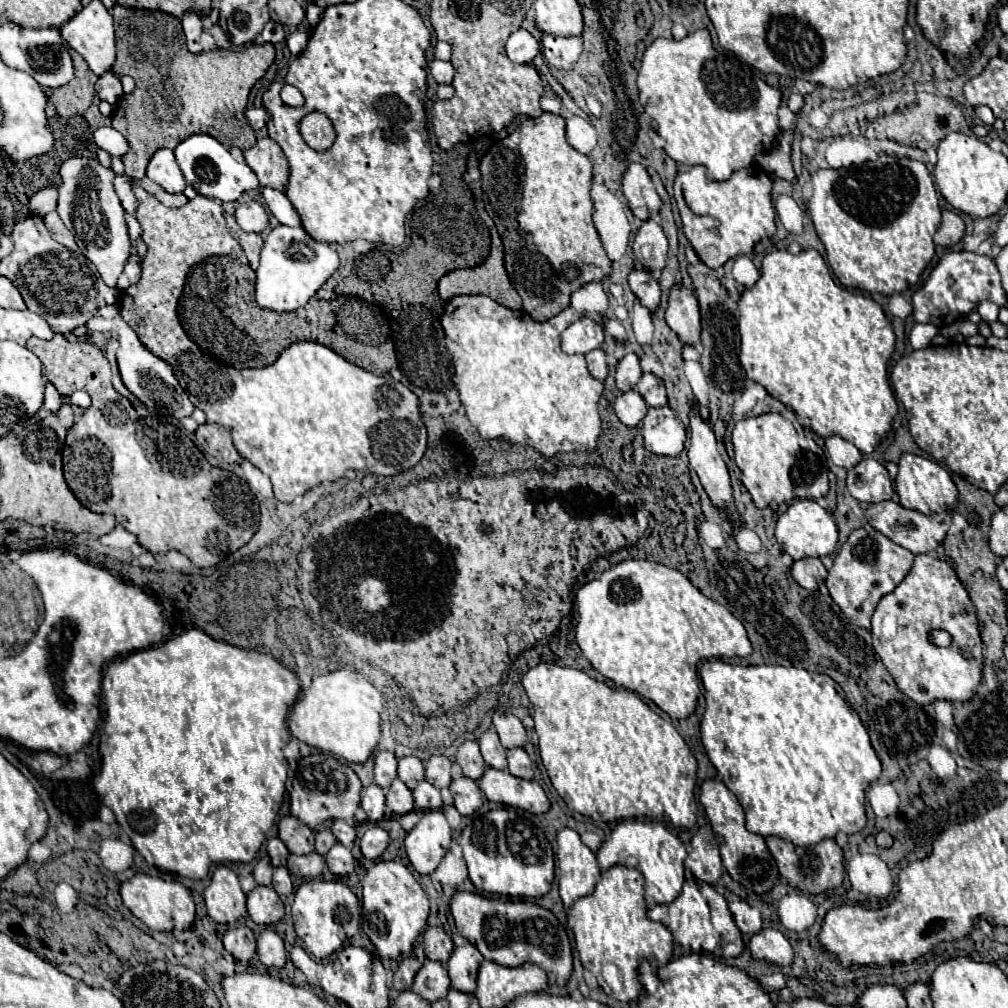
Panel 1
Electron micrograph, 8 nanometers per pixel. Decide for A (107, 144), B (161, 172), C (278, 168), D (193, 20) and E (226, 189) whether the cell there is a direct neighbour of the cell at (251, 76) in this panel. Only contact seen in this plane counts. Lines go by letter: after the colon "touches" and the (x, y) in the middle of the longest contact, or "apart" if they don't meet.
A: touches (124, 139)
B: touches (152, 156)
C: touches (250, 146)
D: touches (185, 40)
E: touches (200, 133)

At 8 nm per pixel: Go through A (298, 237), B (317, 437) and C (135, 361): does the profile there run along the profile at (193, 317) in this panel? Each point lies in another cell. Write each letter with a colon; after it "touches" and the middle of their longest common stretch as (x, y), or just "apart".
A: touches (265, 307)
B: touches (207, 351)
C: apart

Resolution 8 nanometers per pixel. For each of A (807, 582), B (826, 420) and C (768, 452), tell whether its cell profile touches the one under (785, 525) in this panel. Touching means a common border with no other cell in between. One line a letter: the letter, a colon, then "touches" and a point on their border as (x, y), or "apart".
A: touches (807, 557)
B: apart
C: touches (802, 498)

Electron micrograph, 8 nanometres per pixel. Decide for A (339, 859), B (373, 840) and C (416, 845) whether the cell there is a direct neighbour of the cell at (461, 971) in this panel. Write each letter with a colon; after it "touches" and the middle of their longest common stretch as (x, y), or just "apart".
A: apart
B: apart
C: apart

